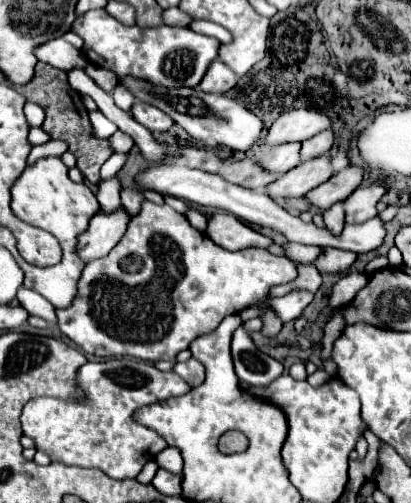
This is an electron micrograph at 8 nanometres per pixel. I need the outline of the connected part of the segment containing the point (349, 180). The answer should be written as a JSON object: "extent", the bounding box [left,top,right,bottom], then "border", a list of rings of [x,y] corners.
{"extent":[305,167,363,211],"border":[[[347,167],[339,173],[335,173],[327,183],[321,183],[313,191],[305,195],[305,199],[313,205],[325,211],[327,207],[343,201],[347,195],[351,195],[359,183],[363,181],[363,169],[361,167]]]}

